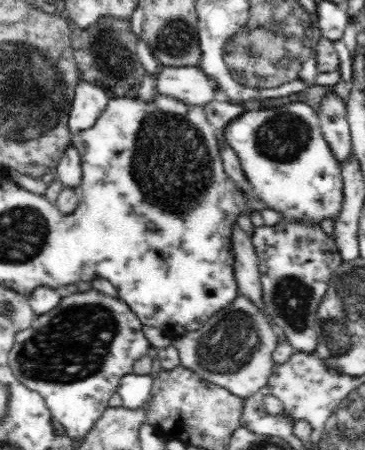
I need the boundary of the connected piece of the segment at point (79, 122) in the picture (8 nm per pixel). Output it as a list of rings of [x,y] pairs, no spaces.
[[[79,82],[69,110],[69,130],[76,133],[91,128],[107,108],[109,100],[103,86]]]

